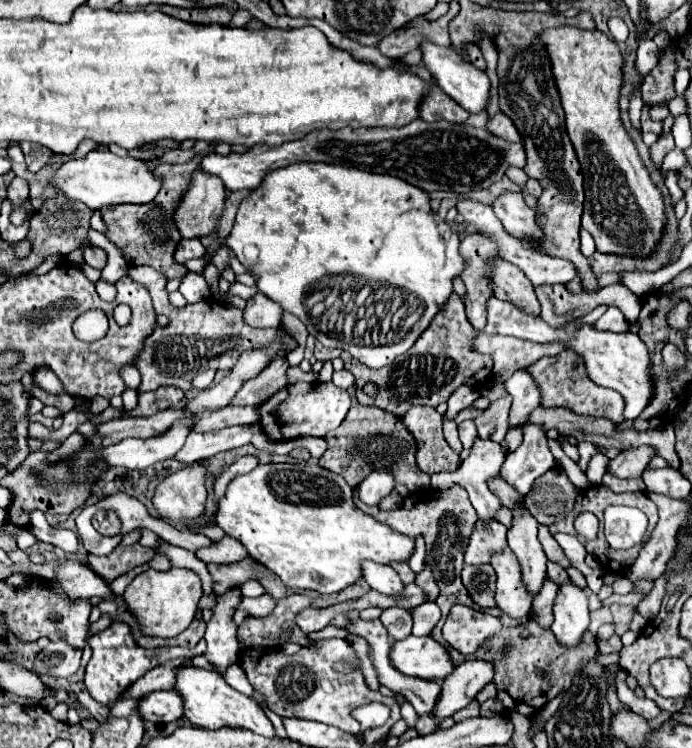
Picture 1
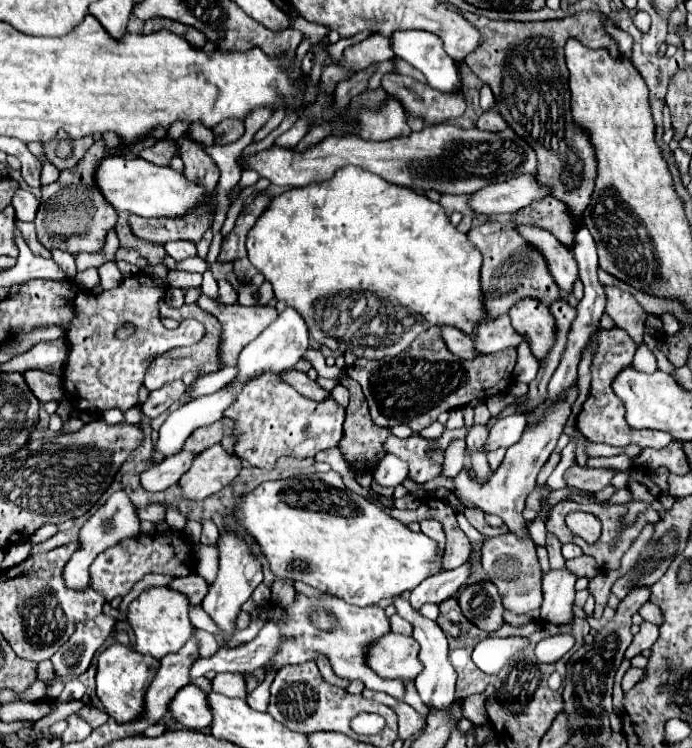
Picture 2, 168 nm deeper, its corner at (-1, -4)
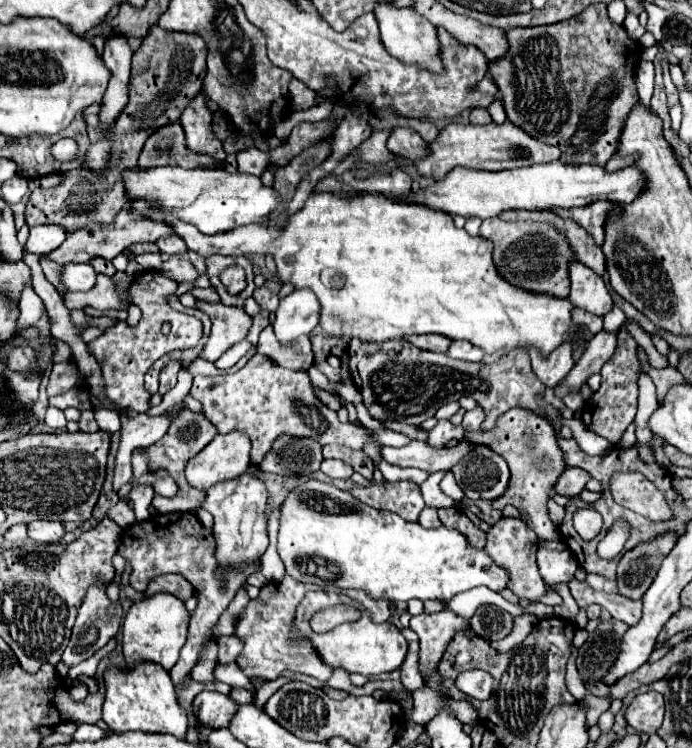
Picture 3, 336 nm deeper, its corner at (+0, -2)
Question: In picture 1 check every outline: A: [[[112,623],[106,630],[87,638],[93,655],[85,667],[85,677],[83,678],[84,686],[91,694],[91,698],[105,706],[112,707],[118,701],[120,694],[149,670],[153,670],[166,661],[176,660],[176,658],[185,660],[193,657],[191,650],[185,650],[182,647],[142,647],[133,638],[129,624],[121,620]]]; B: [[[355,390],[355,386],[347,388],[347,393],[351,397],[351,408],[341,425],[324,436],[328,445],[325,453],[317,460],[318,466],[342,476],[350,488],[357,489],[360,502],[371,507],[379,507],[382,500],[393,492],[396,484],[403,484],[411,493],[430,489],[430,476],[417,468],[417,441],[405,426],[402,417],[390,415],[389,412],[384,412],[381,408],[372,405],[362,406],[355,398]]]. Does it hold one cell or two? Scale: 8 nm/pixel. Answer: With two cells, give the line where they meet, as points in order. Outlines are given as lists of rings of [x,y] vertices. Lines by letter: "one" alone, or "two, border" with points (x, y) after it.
A: one
B: two, border (395, 484), (391, 474), (385, 468), (376, 468), (356, 488)

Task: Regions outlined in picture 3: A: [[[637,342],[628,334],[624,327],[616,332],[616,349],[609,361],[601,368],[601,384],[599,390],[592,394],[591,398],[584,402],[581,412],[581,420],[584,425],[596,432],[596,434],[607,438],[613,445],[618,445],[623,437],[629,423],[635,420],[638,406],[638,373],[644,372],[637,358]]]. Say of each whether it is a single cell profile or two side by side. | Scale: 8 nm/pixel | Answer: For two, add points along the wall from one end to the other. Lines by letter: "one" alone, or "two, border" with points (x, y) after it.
A: one

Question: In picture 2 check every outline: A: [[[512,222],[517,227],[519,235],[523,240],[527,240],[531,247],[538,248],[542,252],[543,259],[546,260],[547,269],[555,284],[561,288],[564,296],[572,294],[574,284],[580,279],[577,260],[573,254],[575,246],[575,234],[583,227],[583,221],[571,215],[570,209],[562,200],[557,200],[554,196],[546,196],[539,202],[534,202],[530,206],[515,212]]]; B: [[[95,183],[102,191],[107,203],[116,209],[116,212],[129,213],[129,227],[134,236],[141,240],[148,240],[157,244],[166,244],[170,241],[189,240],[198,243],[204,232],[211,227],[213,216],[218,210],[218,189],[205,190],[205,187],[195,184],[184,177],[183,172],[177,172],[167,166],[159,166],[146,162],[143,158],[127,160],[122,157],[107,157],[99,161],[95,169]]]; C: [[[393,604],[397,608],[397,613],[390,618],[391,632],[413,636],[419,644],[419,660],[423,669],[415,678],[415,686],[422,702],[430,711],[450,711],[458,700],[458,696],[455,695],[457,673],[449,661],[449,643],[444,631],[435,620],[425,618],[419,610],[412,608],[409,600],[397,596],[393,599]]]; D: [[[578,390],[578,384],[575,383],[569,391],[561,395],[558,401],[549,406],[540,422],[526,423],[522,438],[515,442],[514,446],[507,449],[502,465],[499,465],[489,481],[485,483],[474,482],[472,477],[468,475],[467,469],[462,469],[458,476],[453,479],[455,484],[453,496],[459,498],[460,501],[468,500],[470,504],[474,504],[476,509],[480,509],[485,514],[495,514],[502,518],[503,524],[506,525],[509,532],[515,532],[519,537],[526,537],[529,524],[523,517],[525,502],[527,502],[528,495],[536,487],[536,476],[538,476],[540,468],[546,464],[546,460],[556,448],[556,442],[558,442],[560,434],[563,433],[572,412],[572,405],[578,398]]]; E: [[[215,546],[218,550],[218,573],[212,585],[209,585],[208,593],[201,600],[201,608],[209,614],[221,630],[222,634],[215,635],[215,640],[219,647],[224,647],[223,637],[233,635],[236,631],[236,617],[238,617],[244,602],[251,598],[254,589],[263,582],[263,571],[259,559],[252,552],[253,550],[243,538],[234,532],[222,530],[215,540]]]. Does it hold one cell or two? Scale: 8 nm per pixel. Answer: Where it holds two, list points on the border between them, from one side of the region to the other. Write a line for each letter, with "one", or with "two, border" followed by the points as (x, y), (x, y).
A: two, border (516, 226), (519, 224), (534, 224), (549, 231), (570, 249)
B: two, border (129, 214), (134, 213), (143, 217), (181, 217), (190, 212), (204, 209), (212, 217)
C: two, border (397, 613), (411, 624), (411, 635)
D: one
E: one

